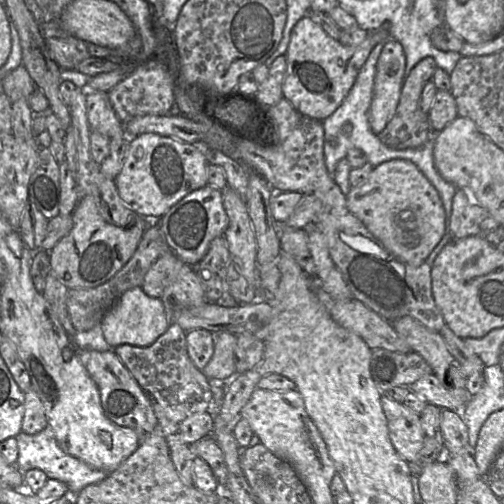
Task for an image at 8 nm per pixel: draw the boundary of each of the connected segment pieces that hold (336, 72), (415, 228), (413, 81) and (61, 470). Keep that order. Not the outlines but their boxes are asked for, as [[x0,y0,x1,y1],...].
[[282,15,392,121],[346,159,446,267],[379,56,438,150],[15,424,111,498]]

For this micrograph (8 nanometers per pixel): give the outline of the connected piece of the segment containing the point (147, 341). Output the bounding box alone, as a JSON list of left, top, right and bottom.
[100,287,171,348]

